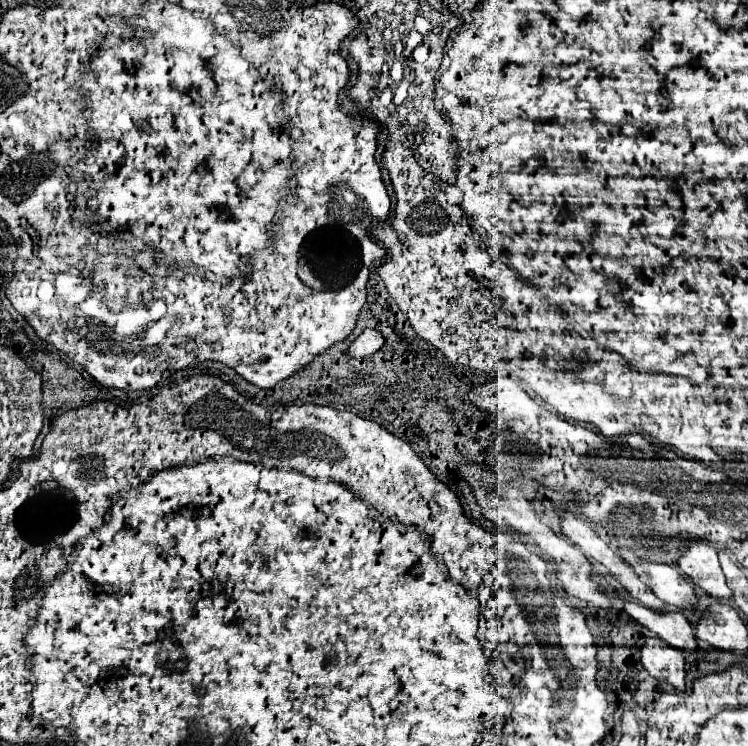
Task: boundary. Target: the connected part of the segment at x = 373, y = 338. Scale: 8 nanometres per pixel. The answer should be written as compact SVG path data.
M366 329L348 349L348 353L352 357L368 357L372 353L376 353L380 347L384 345L384 337L380 331L376 329Z

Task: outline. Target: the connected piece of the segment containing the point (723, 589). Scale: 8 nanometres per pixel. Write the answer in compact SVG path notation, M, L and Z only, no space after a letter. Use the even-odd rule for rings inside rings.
M694 541L690 547L682 549L680 559L682 573L708 595L718 599L730 599L732 591L726 587L724 573L718 563L718 553L704 541Z

